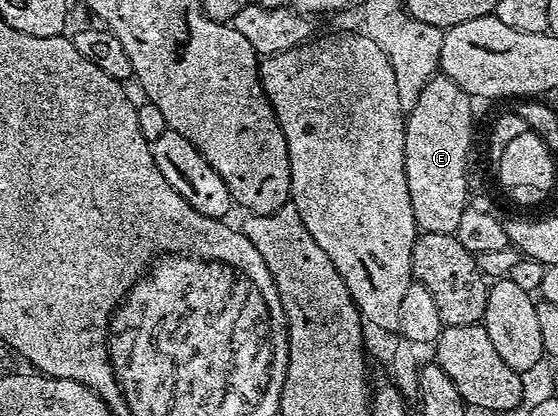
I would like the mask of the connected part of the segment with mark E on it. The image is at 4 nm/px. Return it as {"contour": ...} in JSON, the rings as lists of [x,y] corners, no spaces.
{"contour":[[[435,76],[427,82],[416,104],[405,115],[404,172],[408,176],[408,194],[416,216],[418,229],[423,234],[452,234],[457,232],[460,216],[468,207],[466,193],[471,189],[466,179],[472,161],[470,141],[474,138],[474,106],[469,94],[460,84],[448,77]]]}

